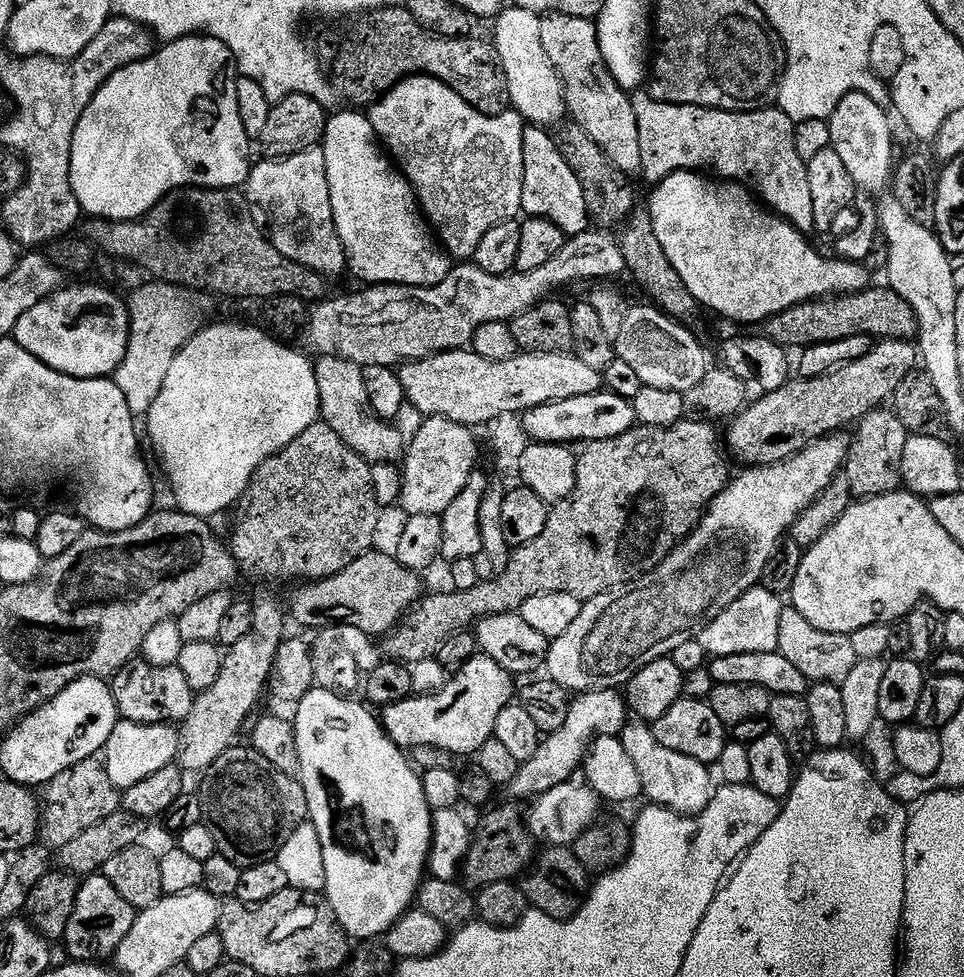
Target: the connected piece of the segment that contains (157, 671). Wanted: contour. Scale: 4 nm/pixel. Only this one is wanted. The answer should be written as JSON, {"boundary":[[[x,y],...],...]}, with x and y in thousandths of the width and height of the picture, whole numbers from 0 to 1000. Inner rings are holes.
{"boundary":[[[142,673],[132,680],[126,688],[115,693],[114,703],[120,716],[120,728],[128,736],[140,741],[186,742],[197,731],[201,709],[193,698],[193,692],[182,680],[167,684],[155,682]]]}

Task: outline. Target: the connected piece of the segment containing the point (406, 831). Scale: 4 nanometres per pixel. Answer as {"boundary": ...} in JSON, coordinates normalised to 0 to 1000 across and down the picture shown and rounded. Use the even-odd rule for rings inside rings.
{"boundary":[[[325,703],[306,722],[305,744],[307,746],[307,771],[309,772],[309,784],[311,785],[309,797],[313,809],[317,813],[320,822],[320,839],[330,852],[330,858],[334,864],[334,882],[338,888],[338,903],[336,904],[335,916],[343,927],[353,951],[358,954],[366,963],[386,964],[397,959],[406,952],[416,937],[428,928],[432,914],[436,912],[437,905],[442,900],[444,887],[444,875],[448,869],[448,837],[449,830],[442,821],[442,813],[438,809],[438,800],[433,787],[425,781],[424,775],[412,762],[408,760],[398,748],[395,738],[390,737],[381,729],[383,726],[377,720],[364,721],[354,709],[345,708],[344,705]]]}

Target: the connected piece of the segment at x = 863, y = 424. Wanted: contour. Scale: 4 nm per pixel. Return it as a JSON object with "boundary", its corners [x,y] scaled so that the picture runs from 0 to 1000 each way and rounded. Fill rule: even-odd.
{"boundary":[[[910,420],[898,424],[887,435],[888,447],[880,455],[880,470],[873,485],[880,490],[885,509],[918,508],[936,499],[936,461],[940,461],[943,443],[928,421]]]}

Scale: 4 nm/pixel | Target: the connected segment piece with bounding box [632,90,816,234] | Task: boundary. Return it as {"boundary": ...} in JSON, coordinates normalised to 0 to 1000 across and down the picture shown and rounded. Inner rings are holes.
{"boundary":[[[668,92],[656,98],[656,107],[662,121],[662,142],[666,145],[666,180],[673,184],[673,189],[686,188],[700,176],[738,178],[748,185],[772,189],[829,237],[838,240],[845,234],[844,199],[840,199],[838,169],[828,162],[828,154],[824,149],[827,124],[821,123],[809,110],[787,111],[784,115],[750,115],[744,111],[688,106],[677,102]]]}

